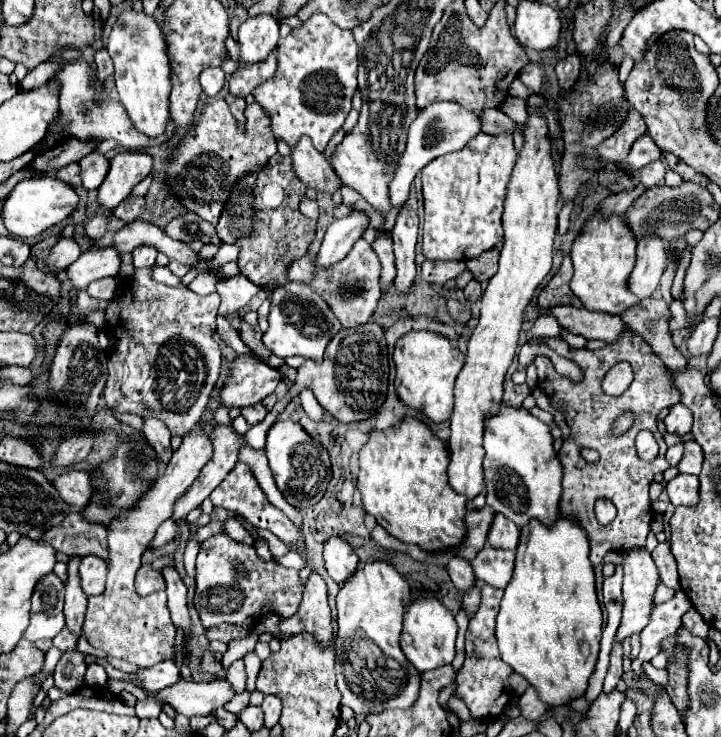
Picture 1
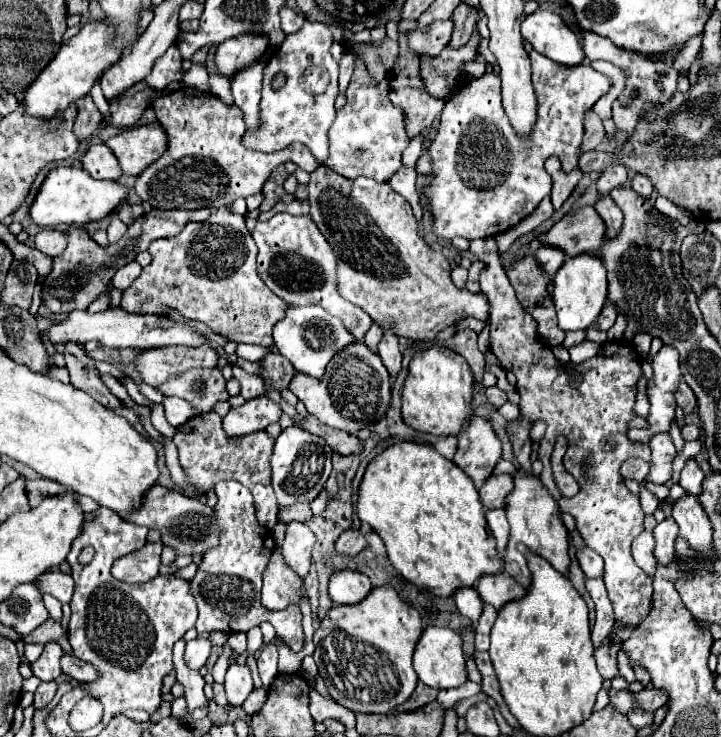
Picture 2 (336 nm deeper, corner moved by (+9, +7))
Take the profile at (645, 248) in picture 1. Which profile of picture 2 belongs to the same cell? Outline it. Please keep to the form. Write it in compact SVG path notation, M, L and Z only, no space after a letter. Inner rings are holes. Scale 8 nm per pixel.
M607 302L603 312L599 314L599 330L609 330L617 320L617 306L613 302Z

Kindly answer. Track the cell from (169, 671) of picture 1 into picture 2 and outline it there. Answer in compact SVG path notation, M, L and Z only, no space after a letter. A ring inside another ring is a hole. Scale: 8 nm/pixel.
M201 638L189 640L187 648L185 648L185 664L191 670L199 670L199 668L205 666L205 662L209 658L209 652L211 652L211 642L209 640L201 640Z

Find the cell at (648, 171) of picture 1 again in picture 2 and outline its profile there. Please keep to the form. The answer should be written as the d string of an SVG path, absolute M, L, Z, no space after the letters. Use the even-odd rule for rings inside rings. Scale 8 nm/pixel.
M635 174L635 176L631 178L631 186L635 188L635 192L639 192L639 194L645 196L645 198L649 198L649 196L653 194L653 184L651 184L651 180L649 180L647 176Z

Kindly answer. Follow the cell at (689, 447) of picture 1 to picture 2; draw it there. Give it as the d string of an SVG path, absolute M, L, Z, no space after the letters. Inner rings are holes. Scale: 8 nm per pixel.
M689 458L685 462L685 468L681 470L681 480L679 484L689 492L689 494L699 494L701 492L701 482L703 482L703 470L699 468L699 464L695 462L695 458Z

